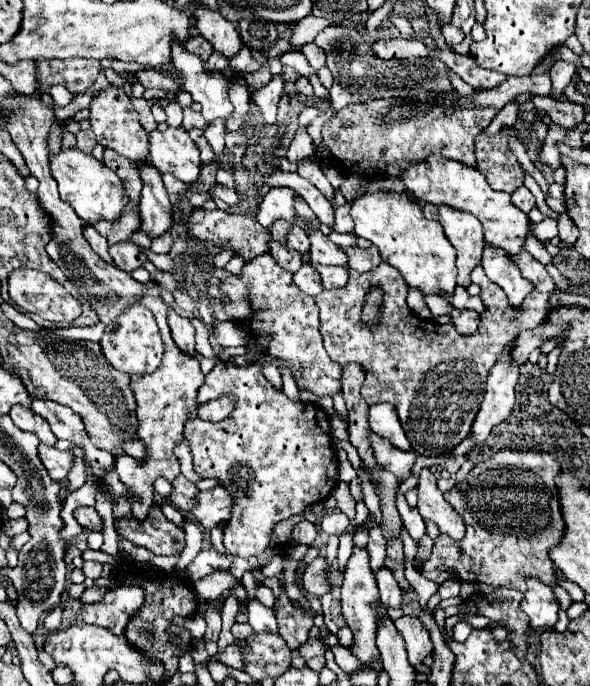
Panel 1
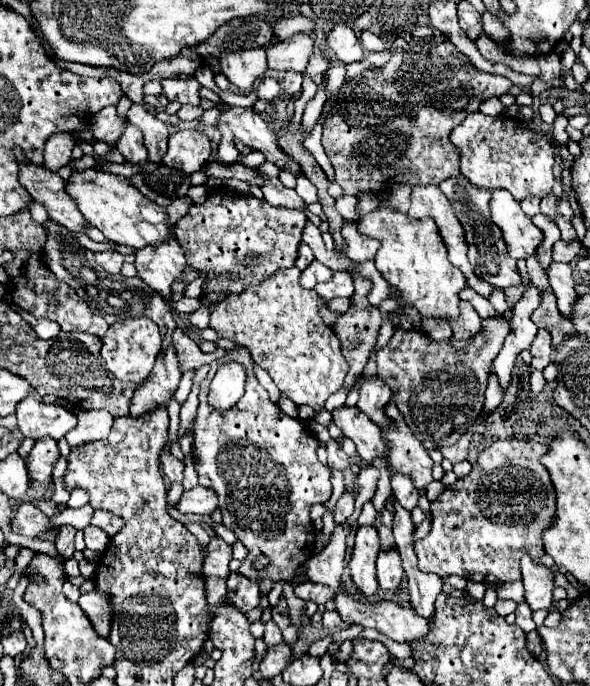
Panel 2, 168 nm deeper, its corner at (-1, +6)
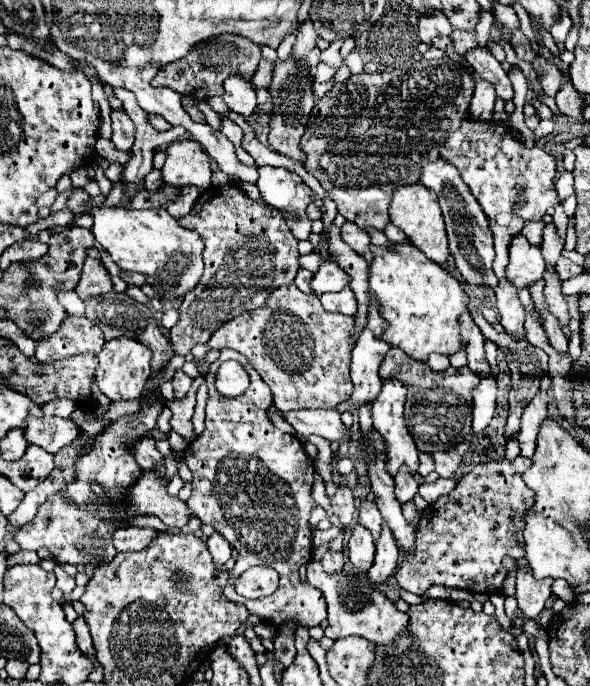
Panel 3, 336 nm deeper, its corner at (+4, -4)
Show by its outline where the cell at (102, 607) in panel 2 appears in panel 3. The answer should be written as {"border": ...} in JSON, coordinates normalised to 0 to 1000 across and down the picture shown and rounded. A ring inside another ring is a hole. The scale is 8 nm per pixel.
{"border":[[[131,901],[127,904],[127,927],[131,927],[131,942],[134,948],[141,950],[141,956],[147,959],[161,959],[161,945],[158,945],[158,936],[154,936],[154,924],[151,924],[151,915],[147,915],[147,907],[141,901]]]}

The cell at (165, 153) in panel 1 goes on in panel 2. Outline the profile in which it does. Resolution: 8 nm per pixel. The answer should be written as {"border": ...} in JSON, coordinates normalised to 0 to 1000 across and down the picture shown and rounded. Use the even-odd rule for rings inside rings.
{"border":[[[302,190],[285,201],[285,219],[275,230],[275,239],[312,254],[325,254],[353,236],[356,219],[356,204],[346,192]]]}

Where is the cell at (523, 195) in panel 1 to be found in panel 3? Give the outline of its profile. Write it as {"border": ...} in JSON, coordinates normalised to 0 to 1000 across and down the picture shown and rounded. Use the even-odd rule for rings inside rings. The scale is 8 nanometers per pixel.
{"border":[[[900,324],[886,332],[886,344],[907,356],[907,359],[917,359],[920,353],[920,332],[924,332],[924,324]]]}

